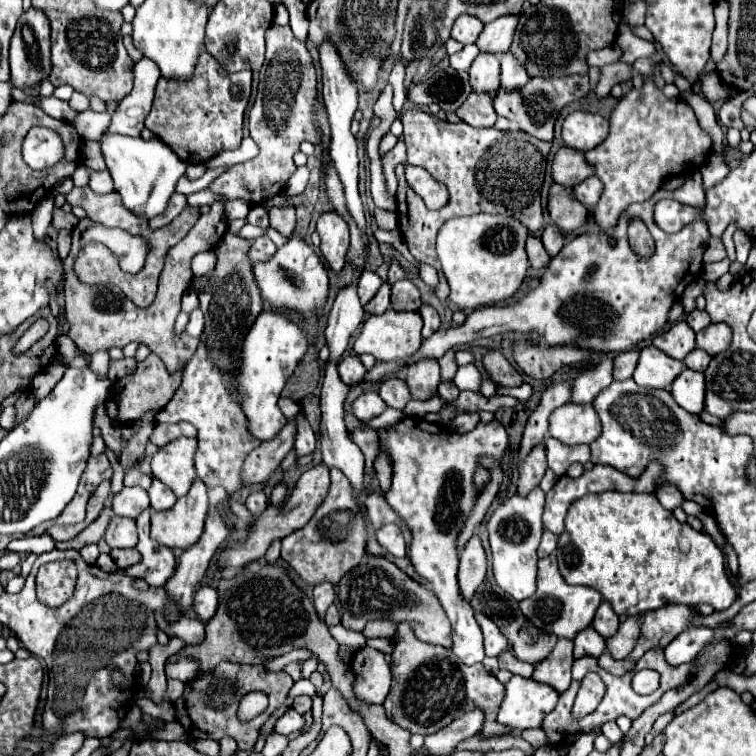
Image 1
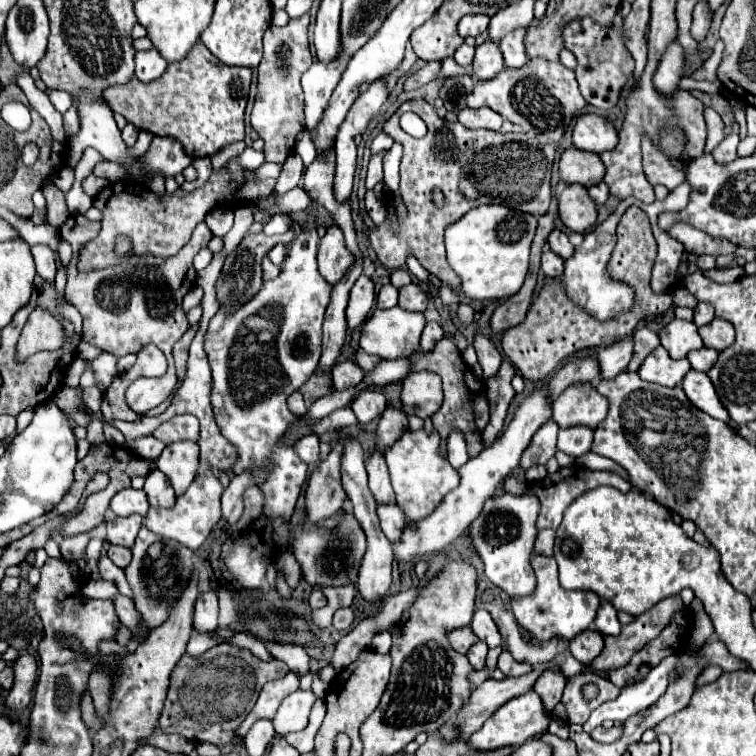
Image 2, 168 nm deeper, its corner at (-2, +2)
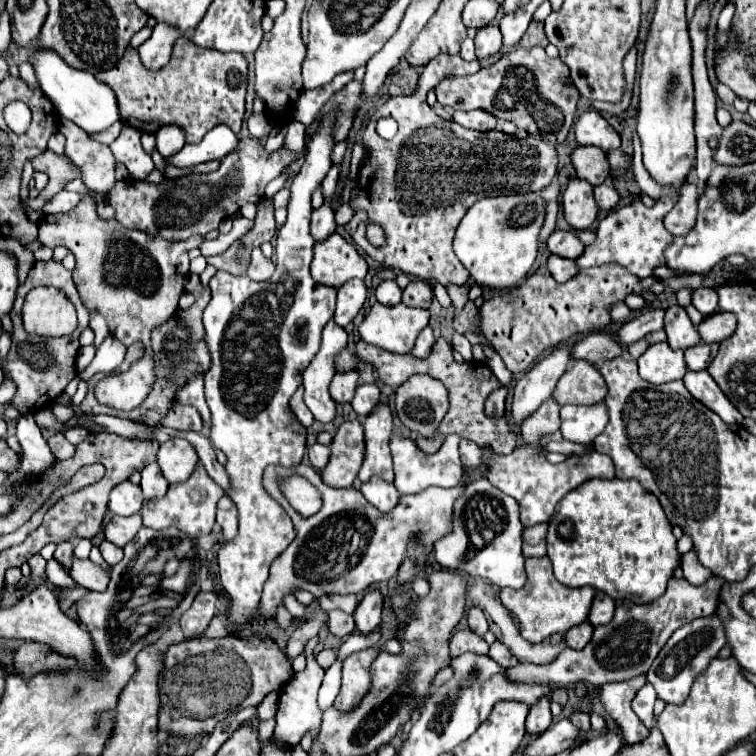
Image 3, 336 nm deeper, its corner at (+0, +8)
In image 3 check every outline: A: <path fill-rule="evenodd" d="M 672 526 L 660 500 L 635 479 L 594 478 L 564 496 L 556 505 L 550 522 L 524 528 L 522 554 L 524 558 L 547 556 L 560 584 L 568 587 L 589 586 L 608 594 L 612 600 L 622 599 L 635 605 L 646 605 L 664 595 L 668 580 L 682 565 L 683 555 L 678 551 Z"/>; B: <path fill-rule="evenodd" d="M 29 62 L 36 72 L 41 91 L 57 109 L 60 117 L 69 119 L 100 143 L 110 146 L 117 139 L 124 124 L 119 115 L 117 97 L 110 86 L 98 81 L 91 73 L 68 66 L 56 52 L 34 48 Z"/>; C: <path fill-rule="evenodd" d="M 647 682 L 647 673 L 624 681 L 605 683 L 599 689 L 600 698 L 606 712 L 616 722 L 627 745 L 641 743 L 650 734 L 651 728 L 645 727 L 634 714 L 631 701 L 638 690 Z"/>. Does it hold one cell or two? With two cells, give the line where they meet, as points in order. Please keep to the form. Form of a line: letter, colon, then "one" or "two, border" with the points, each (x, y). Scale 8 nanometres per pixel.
A: two, border (548, 522), (545, 536), (547, 555)
B: two, border (120, 120), (115, 120), (101, 132), (91, 134)
C: one

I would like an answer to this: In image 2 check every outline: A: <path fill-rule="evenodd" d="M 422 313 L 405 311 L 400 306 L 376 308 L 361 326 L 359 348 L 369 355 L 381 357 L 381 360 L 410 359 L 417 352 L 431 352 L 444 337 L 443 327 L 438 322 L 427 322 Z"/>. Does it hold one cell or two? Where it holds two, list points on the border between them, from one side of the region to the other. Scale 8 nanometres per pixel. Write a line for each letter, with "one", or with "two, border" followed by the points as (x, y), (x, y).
A: two, border (427, 322), (423, 326), (419, 338), (419, 348), (421, 351)

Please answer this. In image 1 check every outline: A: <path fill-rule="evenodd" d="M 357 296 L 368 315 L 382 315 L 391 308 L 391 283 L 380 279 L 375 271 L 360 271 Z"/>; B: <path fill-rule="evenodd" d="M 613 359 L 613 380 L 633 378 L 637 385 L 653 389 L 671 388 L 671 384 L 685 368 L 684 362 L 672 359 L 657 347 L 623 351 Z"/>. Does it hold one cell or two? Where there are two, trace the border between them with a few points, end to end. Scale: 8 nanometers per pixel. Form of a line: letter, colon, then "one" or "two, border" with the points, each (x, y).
A: two, border (385, 282), (374, 294), (363, 306)
B: two, border (639, 350), (635, 369), (632, 373), (633, 377)

